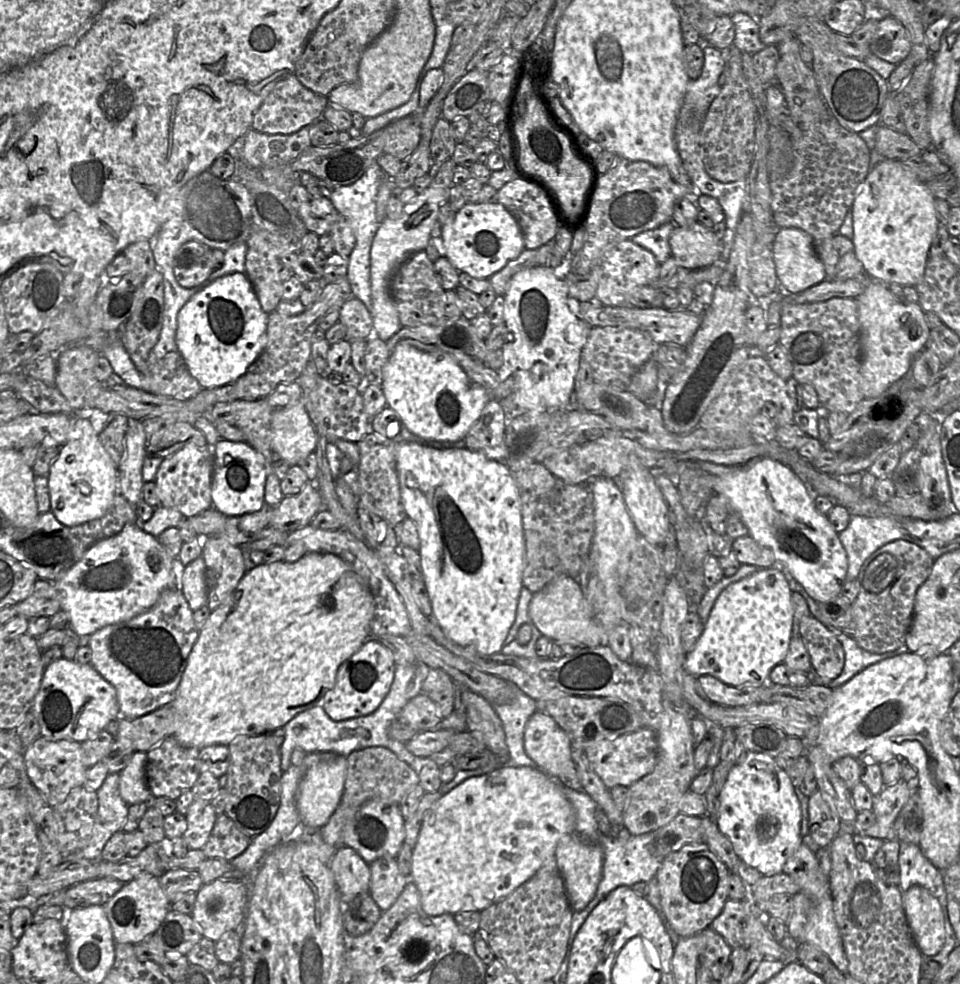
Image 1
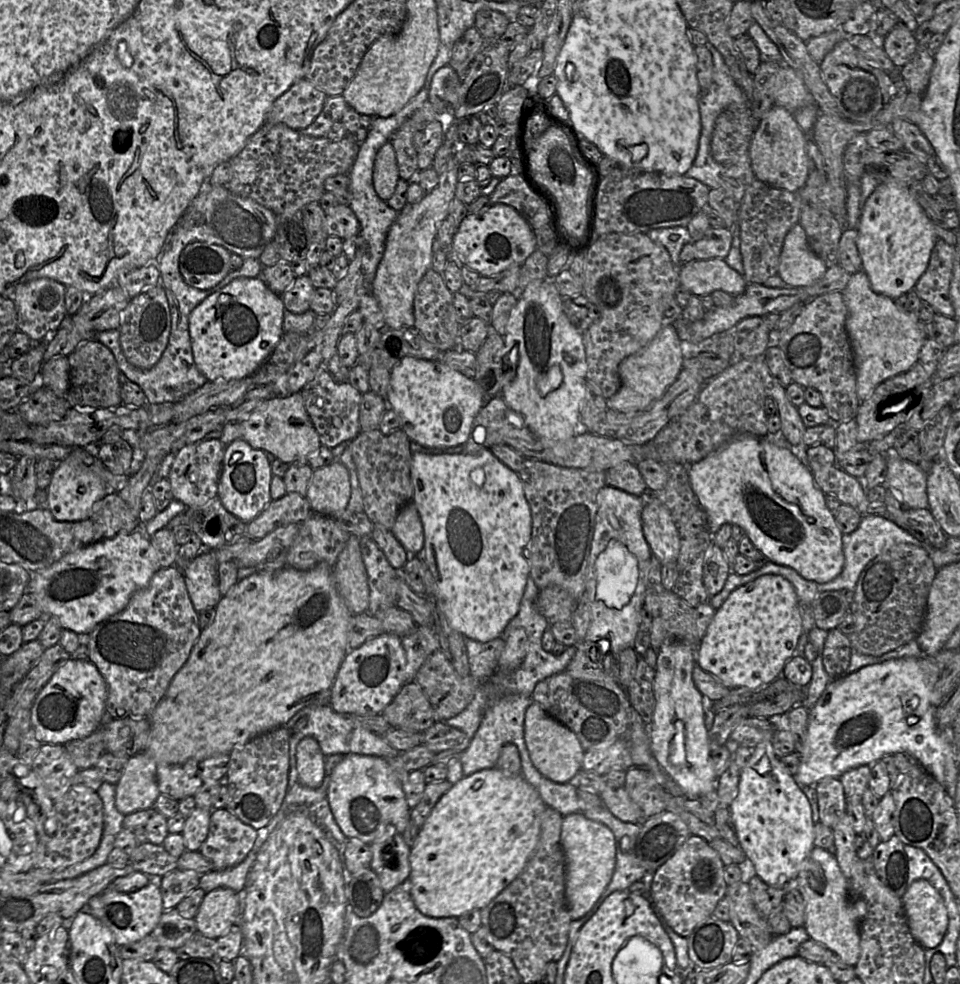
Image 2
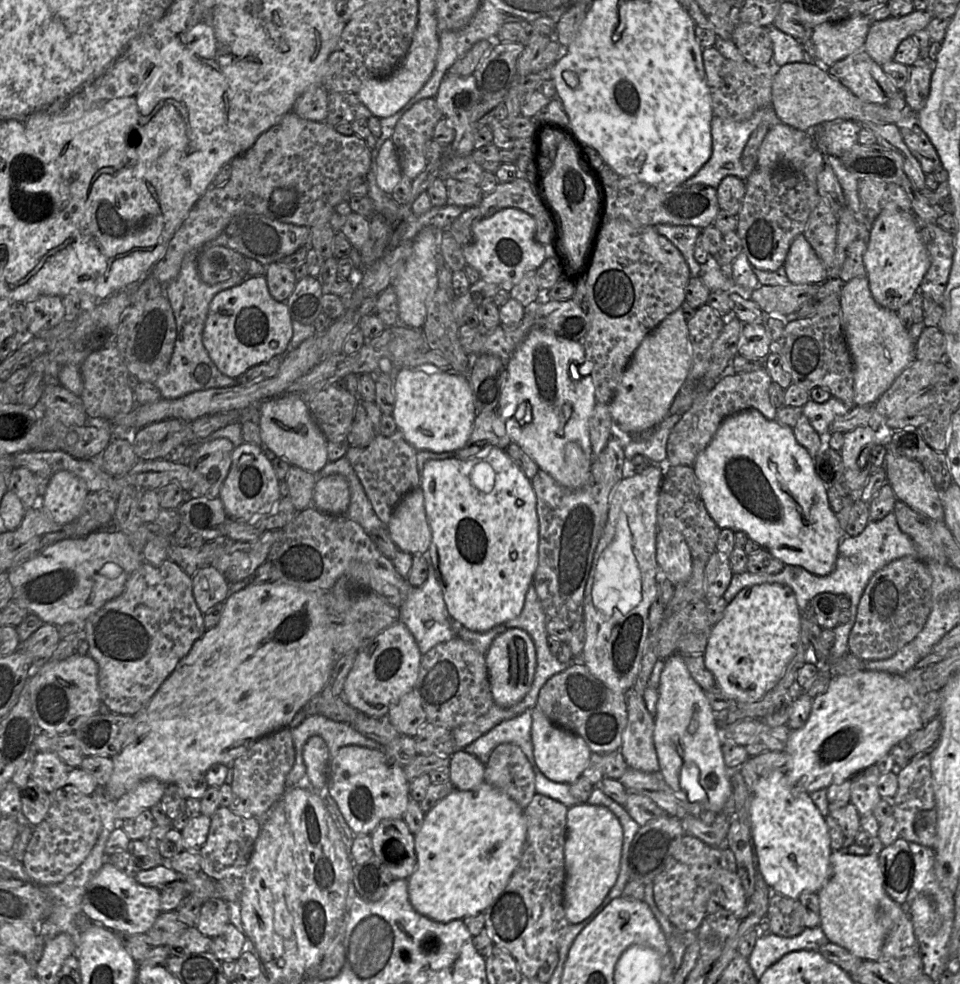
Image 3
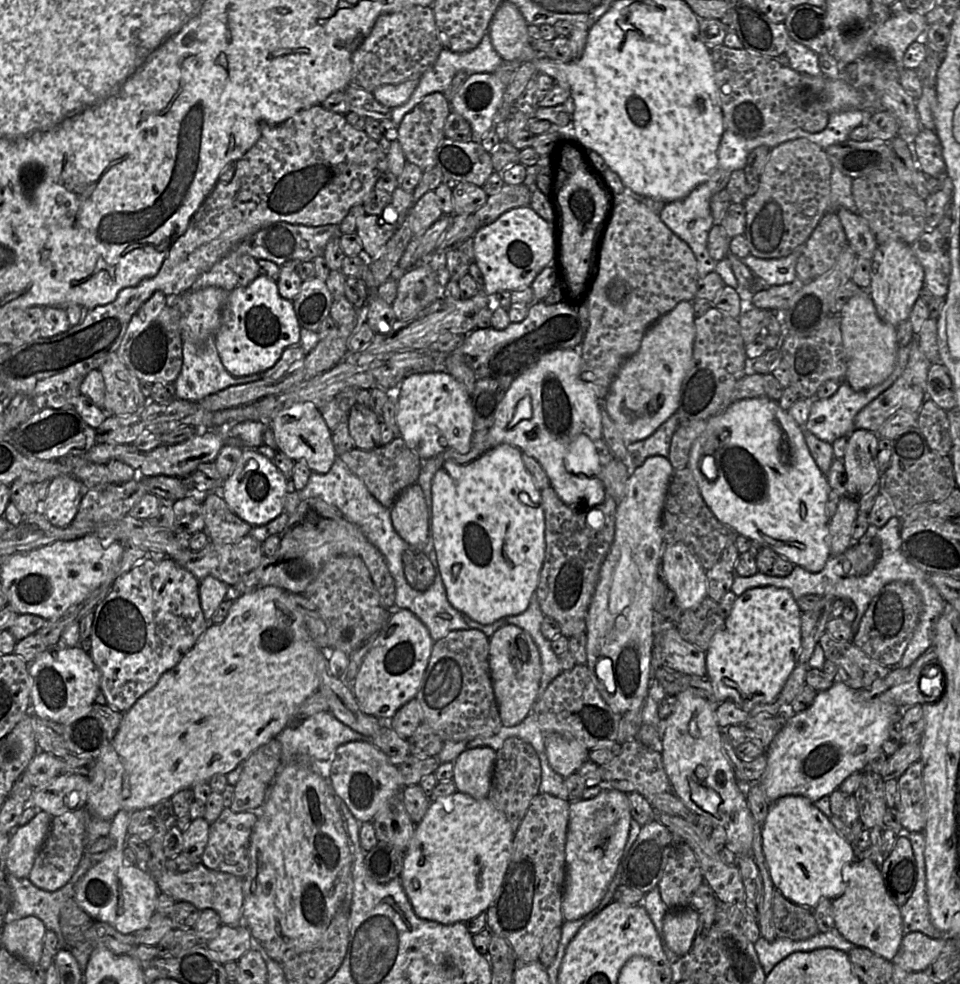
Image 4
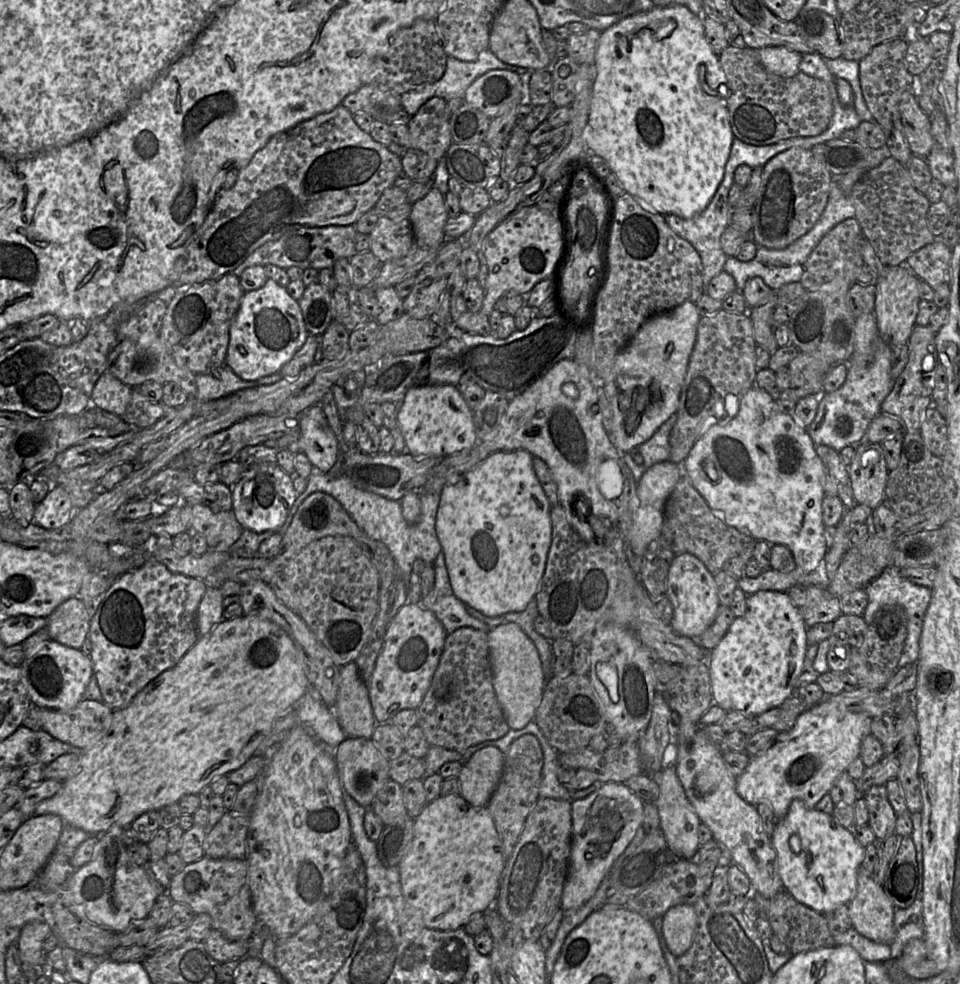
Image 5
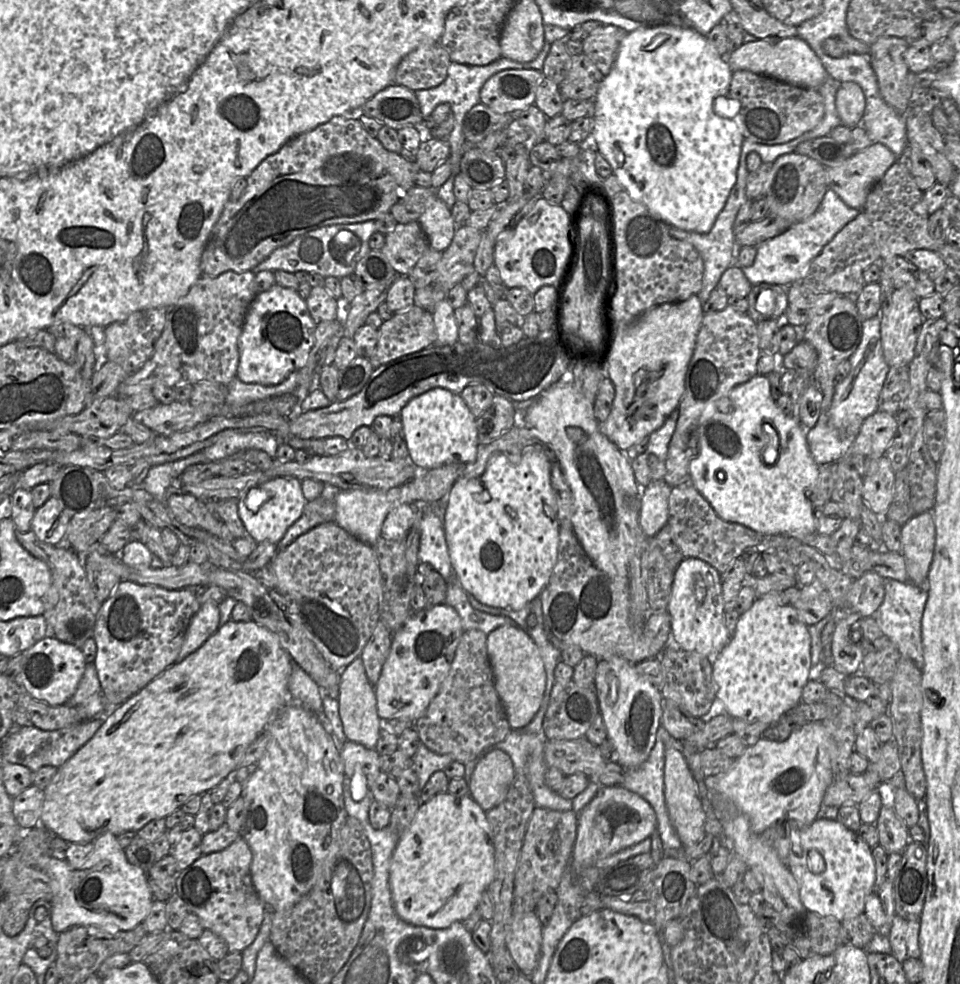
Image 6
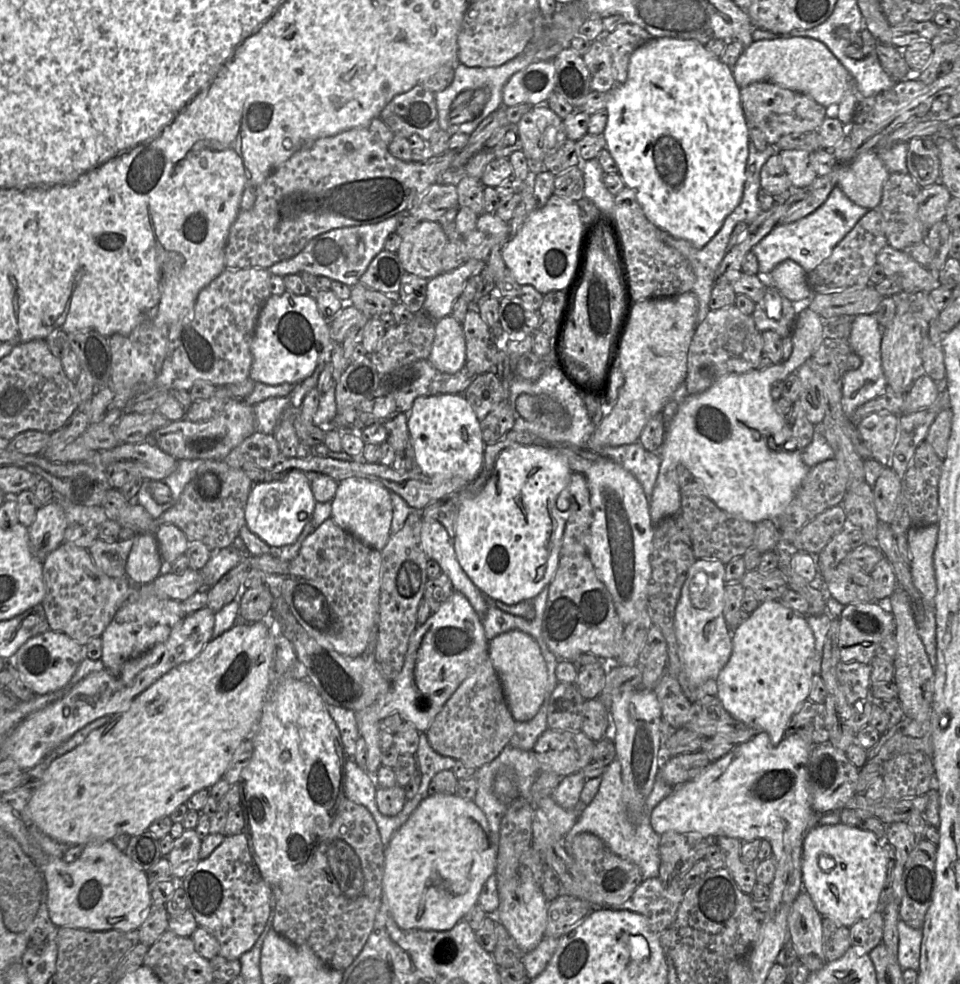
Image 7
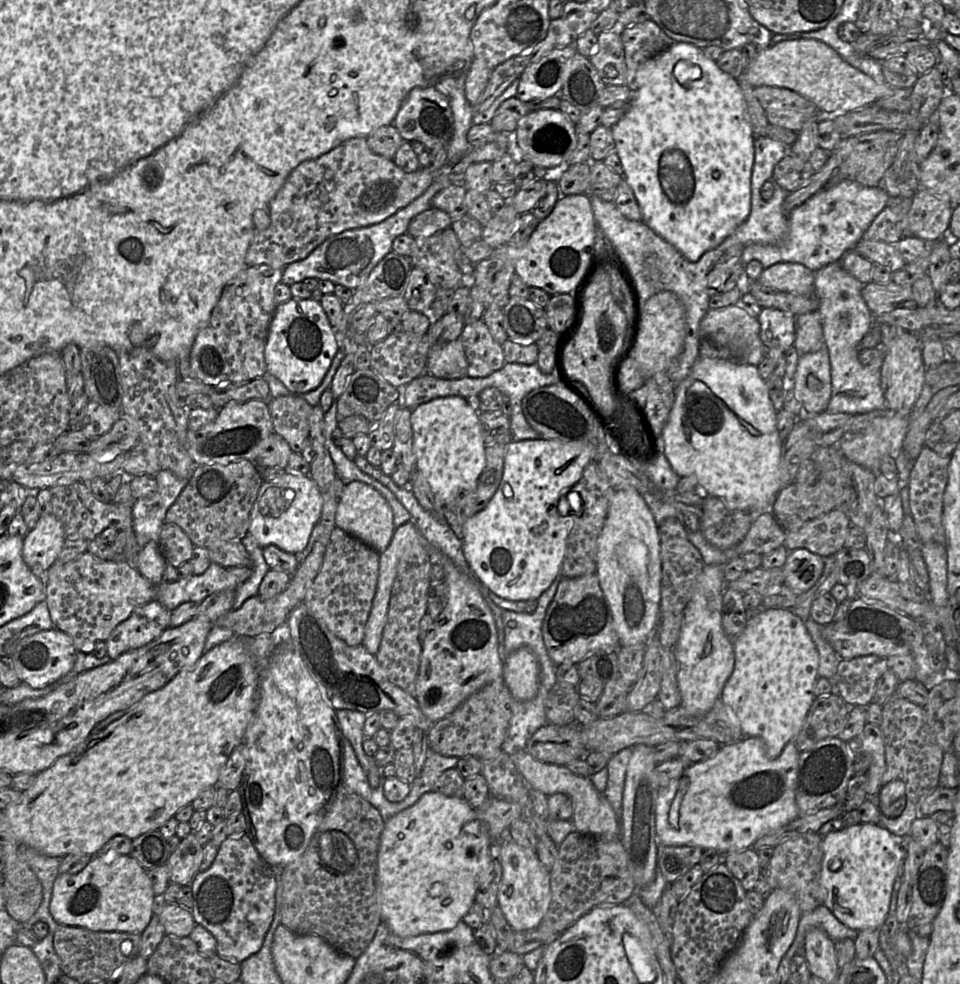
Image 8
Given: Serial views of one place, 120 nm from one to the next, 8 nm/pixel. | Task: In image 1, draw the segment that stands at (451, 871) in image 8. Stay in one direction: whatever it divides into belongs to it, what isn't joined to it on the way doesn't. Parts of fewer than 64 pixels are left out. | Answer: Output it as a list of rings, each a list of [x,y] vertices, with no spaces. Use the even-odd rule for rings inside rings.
[[[504,765],[487,774],[466,779],[454,789],[442,795],[428,809],[423,818],[418,840],[413,848],[410,880],[416,884],[419,890],[422,909],[430,916],[438,916],[445,913],[454,915],[465,910],[482,911],[506,898],[520,885],[529,880],[544,862],[555,854],[560,839],[570,833],[575,833],[575,812],[558,780],[537,766]]]

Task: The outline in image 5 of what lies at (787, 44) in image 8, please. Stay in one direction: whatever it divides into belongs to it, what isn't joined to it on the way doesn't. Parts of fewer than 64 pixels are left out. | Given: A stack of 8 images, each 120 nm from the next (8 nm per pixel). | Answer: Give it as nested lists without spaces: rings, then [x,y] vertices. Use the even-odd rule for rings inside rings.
[[[783,46],[756,49],[761,64],[770,72],[782,77],[793,77],[800,72],[802,54]]]

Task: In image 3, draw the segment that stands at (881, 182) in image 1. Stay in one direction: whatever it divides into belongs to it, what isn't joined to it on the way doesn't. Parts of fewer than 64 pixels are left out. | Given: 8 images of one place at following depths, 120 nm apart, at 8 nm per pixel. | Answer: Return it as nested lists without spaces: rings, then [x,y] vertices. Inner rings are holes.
[[[888,203],[873,222],[863,255],[870,292],[876,303],[897,312],[910,302],[930,267],[930,257],[922,241],[920,224],[912,212]]]

